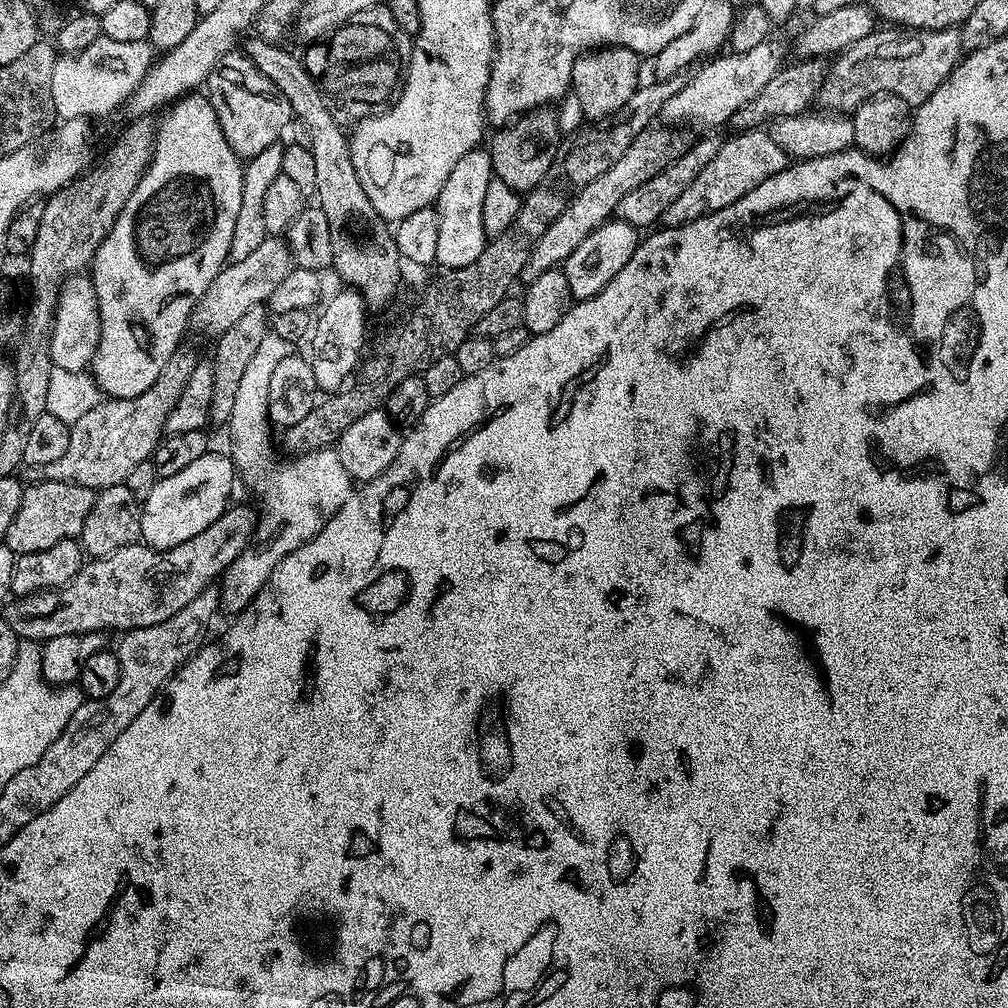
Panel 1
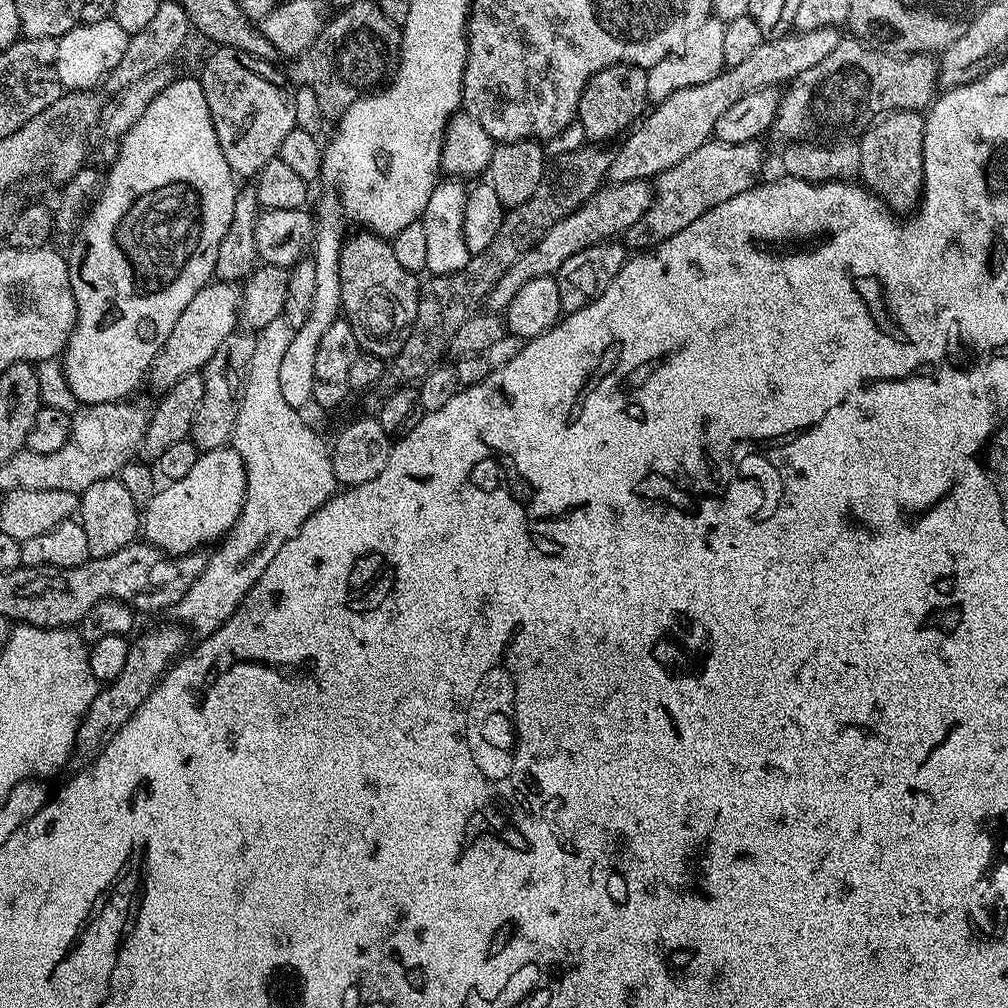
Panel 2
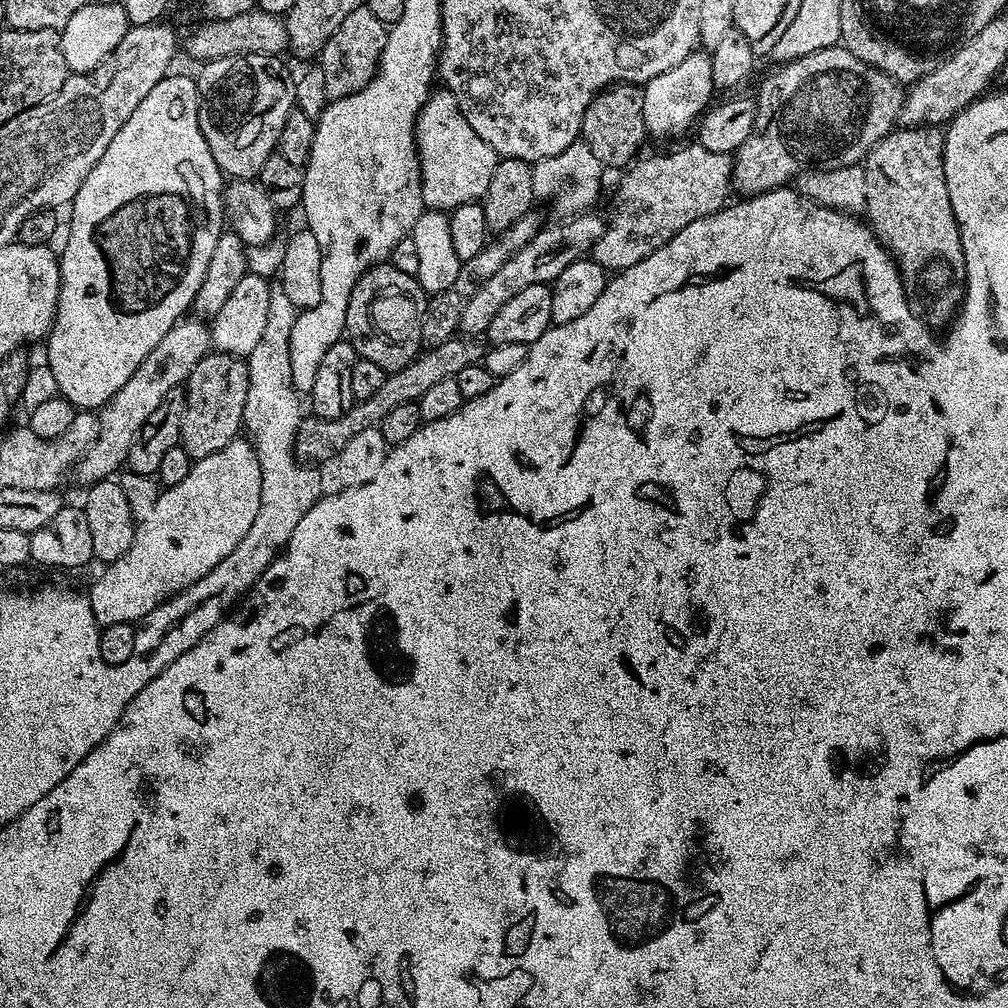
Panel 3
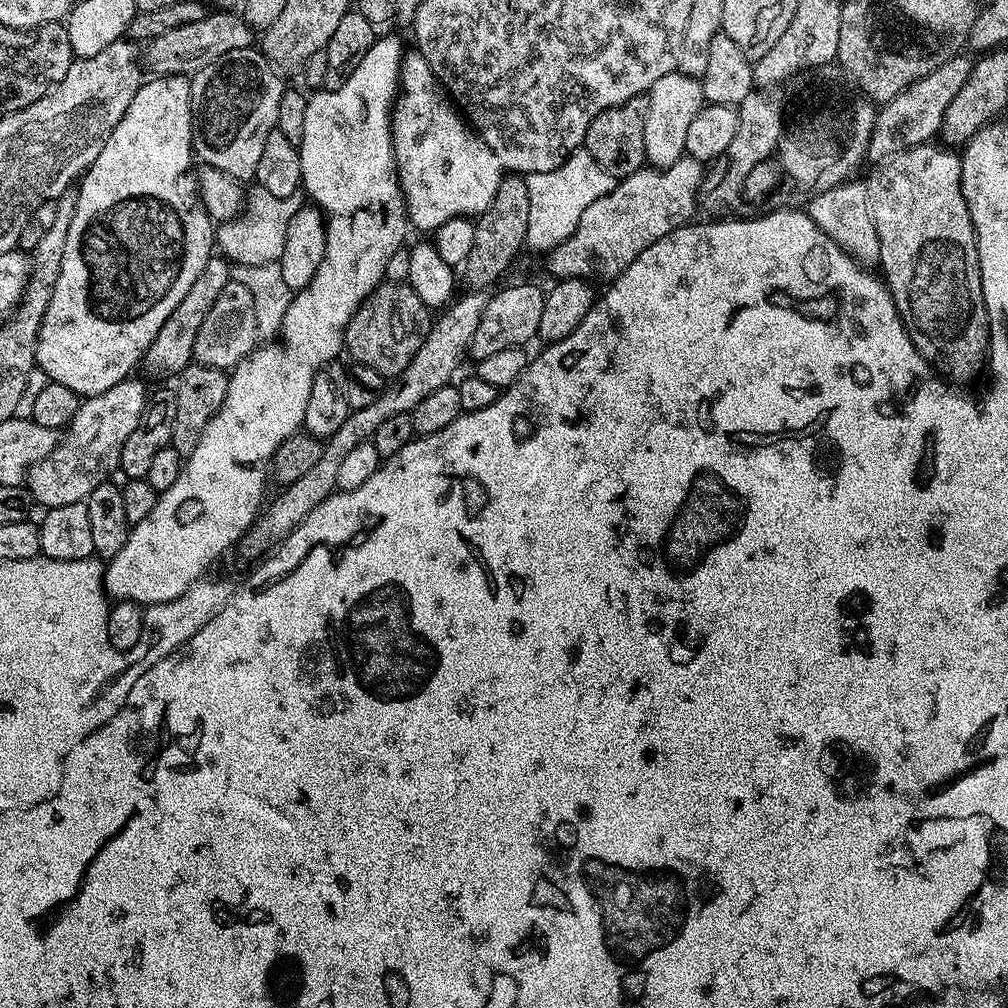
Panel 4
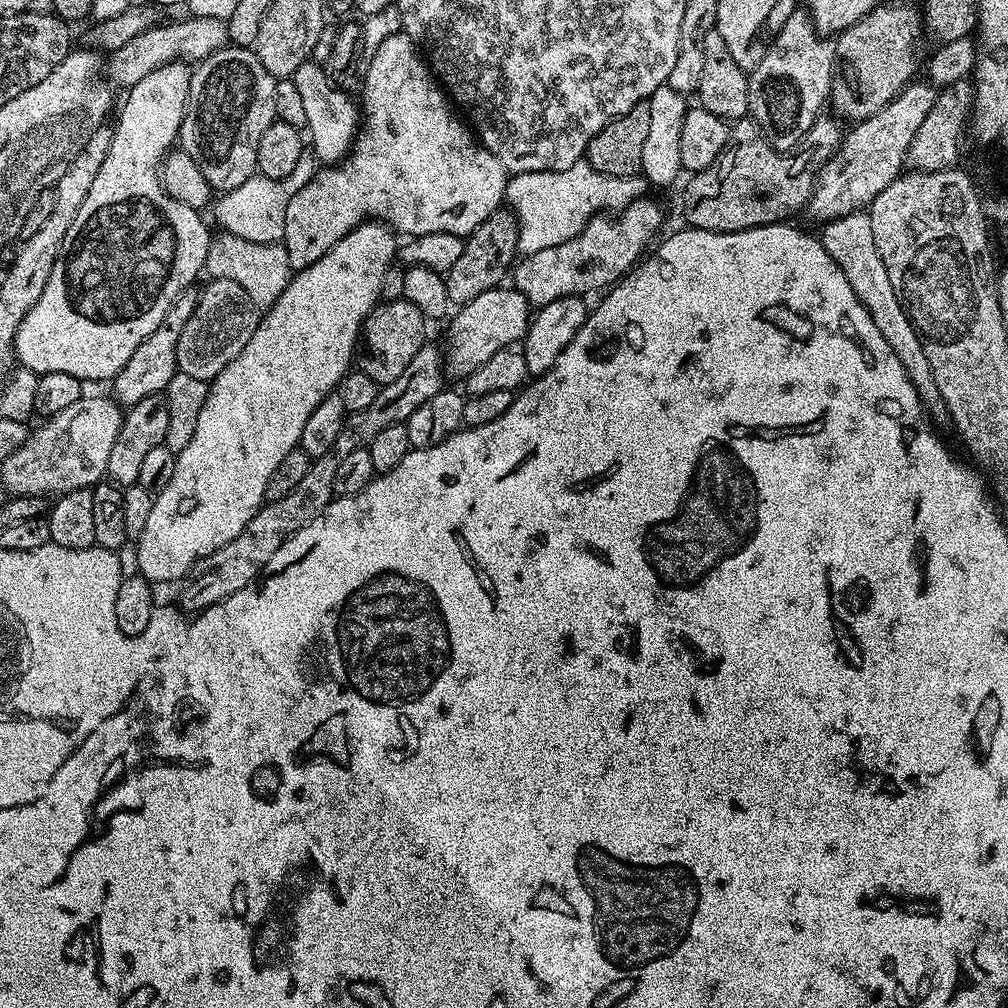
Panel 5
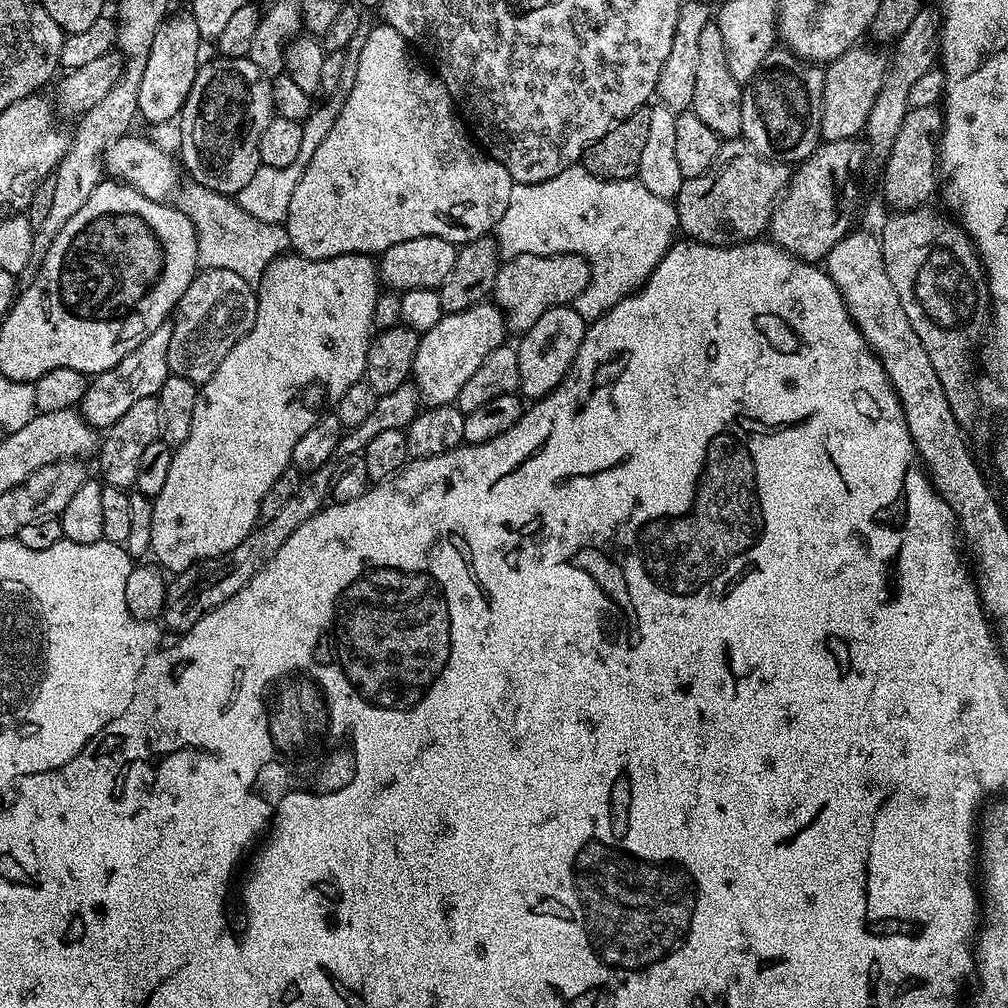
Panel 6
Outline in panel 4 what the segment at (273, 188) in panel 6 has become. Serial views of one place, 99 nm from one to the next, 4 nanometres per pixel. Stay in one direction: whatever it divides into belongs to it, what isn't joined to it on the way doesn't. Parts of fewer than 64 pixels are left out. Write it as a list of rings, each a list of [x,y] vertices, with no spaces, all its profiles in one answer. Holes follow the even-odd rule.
[[[256,186],[247,193],[243,213],[216,230],[219,251],[235,265],[266,265],[277,263],[286,246],[286,231],[294,212],[303,203],[303,193],[277,198],[265,188]]]

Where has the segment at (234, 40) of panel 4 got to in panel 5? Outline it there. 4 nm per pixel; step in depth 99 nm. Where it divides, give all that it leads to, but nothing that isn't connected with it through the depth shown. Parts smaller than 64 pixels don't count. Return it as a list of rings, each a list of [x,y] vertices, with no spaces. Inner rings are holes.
[[[199,14],[193,16],[193,20],[176,20],[173,24],[161,23],[155,28],[146,30],[146,34],[138,34],[138,38],[126,42],[122,50],[114,50],[106,60],[107,79],[117,89],[127,90],[142,82],[146,74],[154,74],[154,70],[162,66],[177,62],[202,61],[229,43],[228,26],[225,21],[213,16]]]

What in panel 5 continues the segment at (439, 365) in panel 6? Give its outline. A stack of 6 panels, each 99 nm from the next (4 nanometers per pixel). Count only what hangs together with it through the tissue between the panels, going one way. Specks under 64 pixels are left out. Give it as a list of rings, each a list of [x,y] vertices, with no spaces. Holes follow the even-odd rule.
[[[497,286],[478,294],[470,302],[459,305],[451,317],[452,325],[448,328],[448,352],[443,353],[446,372],[449,377],[469,376],[482,362],[486,362],[498,350],[519,345],[528,333],[530,323],[530,305],[528,299],[514,286]]]

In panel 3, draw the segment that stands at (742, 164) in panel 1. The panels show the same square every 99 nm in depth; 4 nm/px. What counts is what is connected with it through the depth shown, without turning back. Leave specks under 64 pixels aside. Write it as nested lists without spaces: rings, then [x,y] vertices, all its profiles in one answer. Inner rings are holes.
[[[698,142],[691,143],[685,148],[664,152],[661,156],[645,155],[637,159],[621,175],[625,176],[616,188],[616,201],[612,204],[612,213],[607,213],[602,238],[598,238],[590,253],[591,259],[598,261],[609,273],[619,274],[623,268],[634,266],[634,262],[642,262],[642,258],[654,254],[658,246],[666,246],[666,242],[670,242],[670,238],[674,238],[678,230],[690,226],[690,222],[698,222],[698,218],[706,218],[711,212],[719,212],[725,207],[729,199],[728,192],[733,191],[733,157],[729,154],[714,154]]]

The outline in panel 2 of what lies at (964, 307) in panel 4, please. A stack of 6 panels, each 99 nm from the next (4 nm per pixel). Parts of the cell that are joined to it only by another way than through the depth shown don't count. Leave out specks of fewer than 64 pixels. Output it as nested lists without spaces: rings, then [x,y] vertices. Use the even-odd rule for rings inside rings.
[[[890,112],[881,115],[879,119],[868,125],[863,129],[862,138],[859,137],[858,143],[860,146],[860,175],[859,179],[862,181],[865,188],[869,192],[880,197],[884,201],[885,205],[891,211],[897,214],[908,214],[913,211],[920,203],[920,193],[924,190],[924,116],[920,112]]]

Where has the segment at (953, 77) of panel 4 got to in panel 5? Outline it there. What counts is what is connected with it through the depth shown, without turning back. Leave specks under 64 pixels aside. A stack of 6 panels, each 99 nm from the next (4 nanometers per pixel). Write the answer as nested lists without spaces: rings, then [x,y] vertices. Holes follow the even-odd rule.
[[[911,82],[878,114],[855,121],[849,127],[852,129],[843,133],[840,149],[820,169],[806,212],[819,222],[827,222],[871,206],[874,198],[905,171],[910,142],[914,142],[918,126],[926,122],[936,94],[937,89],[928,82]]]

